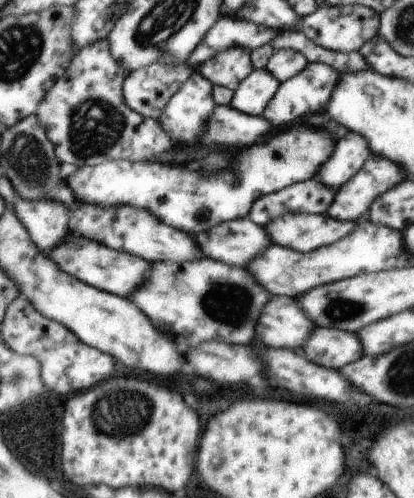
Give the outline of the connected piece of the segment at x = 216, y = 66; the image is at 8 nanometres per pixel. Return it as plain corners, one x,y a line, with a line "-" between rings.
242,46
220,50
210,62
204,62
198,67
199,73
212,85
220,85
232,91
253,69
250,48
242,48

